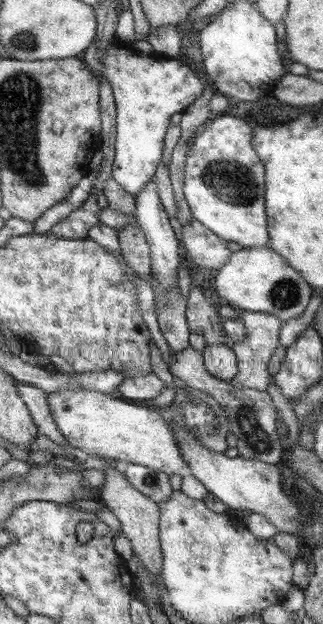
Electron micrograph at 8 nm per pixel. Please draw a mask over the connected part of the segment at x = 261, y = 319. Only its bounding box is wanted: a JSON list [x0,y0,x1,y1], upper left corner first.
[230,310,282,391]

